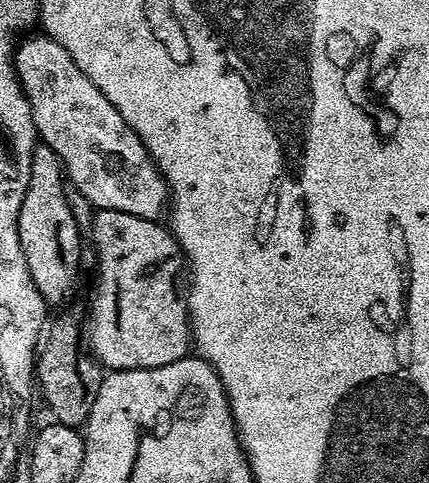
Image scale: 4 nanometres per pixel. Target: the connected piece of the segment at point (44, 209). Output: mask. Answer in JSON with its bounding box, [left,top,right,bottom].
[19,143,79,306]

